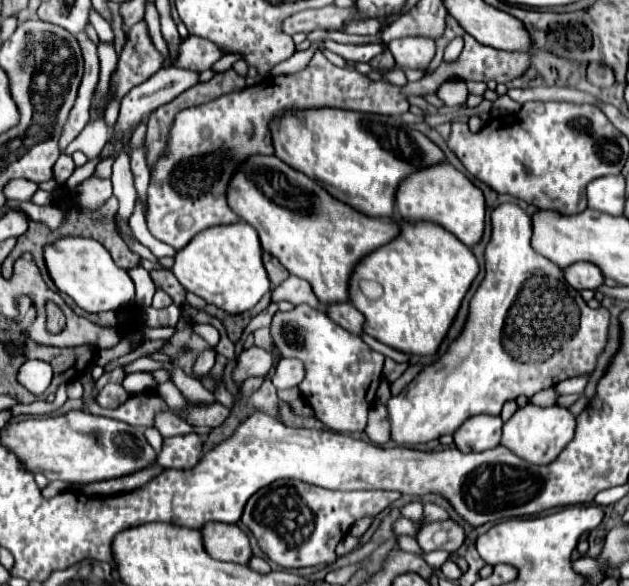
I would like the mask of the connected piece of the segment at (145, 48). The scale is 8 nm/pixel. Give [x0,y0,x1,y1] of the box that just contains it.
[90,21,162,121]

